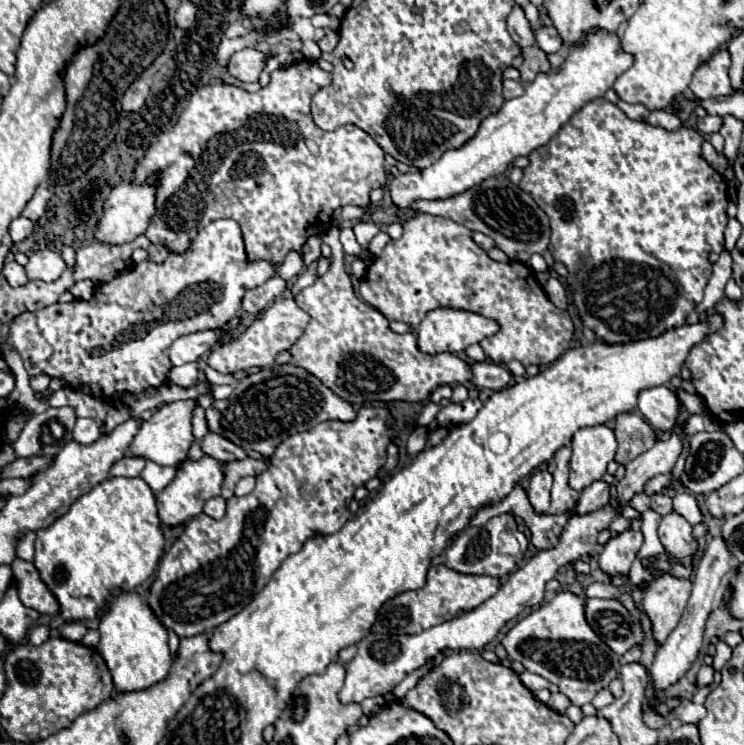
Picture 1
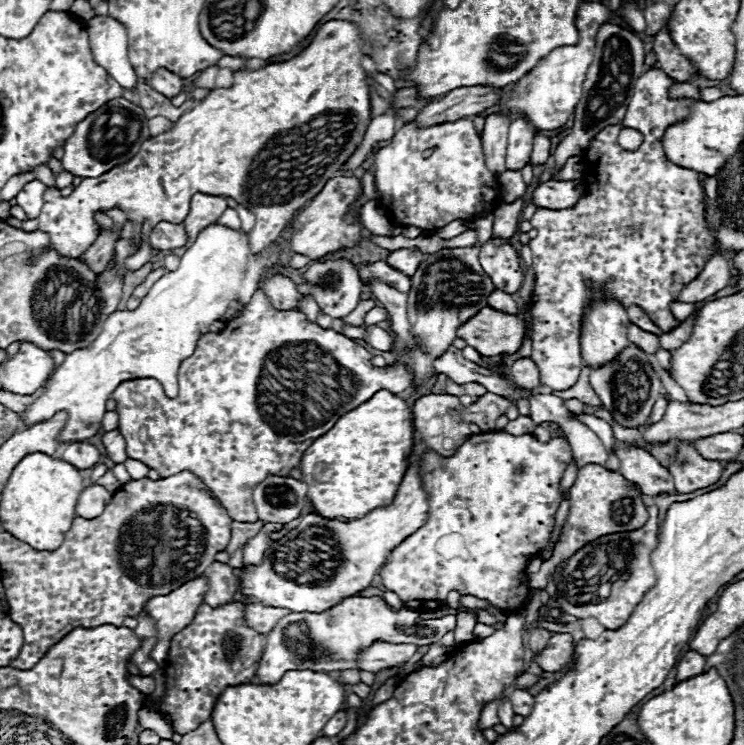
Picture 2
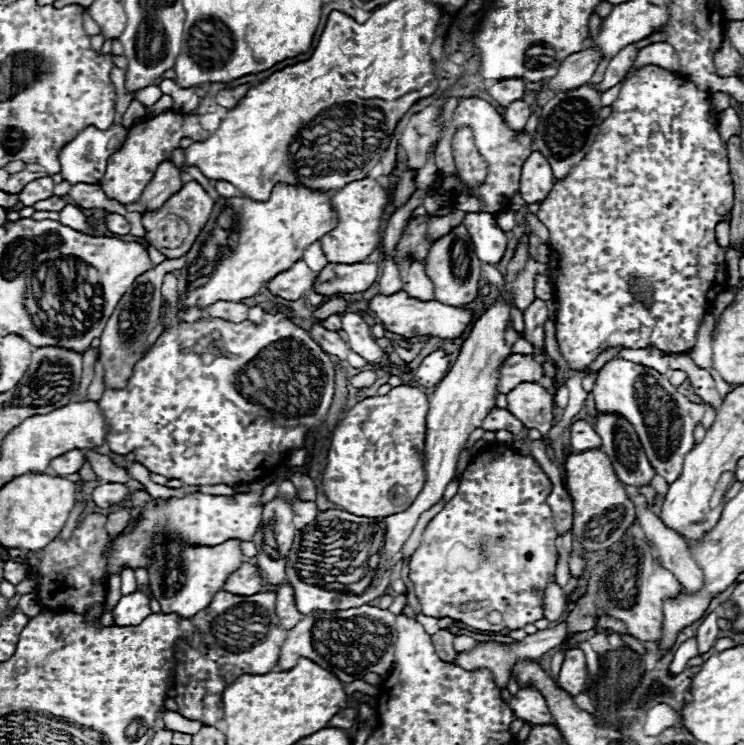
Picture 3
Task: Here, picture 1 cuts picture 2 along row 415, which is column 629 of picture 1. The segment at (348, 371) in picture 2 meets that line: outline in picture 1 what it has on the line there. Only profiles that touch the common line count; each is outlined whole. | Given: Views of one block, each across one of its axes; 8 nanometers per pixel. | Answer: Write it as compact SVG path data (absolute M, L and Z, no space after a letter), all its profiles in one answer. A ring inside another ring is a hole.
M600 98L600 100L592 100L592 104L584 104L584 108L580 108L580 112L576 112L576 116L572 116L572 120L568 120L568 124L564 124L564 128L560 128L560 132L548 144L536 148L536 152L532 152L528 156L530 164L524 168L524 178L520 180L520 188L526 194L530 194L534 198L534 202L550 218L552 234L550 234L550 246L548 248L550 248L554 260L564 262L564 266L568 268L566 282L570 286L570 292L574 294L576 310L578 310L584 326L596 334L596 340L600 340L604 344L630 344L636 340L662 336L668 328L684 326L688 312L698 302L702 302L704 288L712 276L712 264L708 260L708 254L724 250L724 228L728 222L728 218L726 218L726 208L728 208L726 180L722 178L722 190L720 190L720 174L702 158L702 142L704 142L704 138L692 128L682 126L680 130L664 130L660 126L650 126L646 122L630 120L616 104ZM608 270L612 274L610 276L612 284L614 284L614 270L618 270L618 276L616 276L618 290L616 292L592 290L592 286L596 286L596 284L608 286L608 280L602 280L602 274Z

